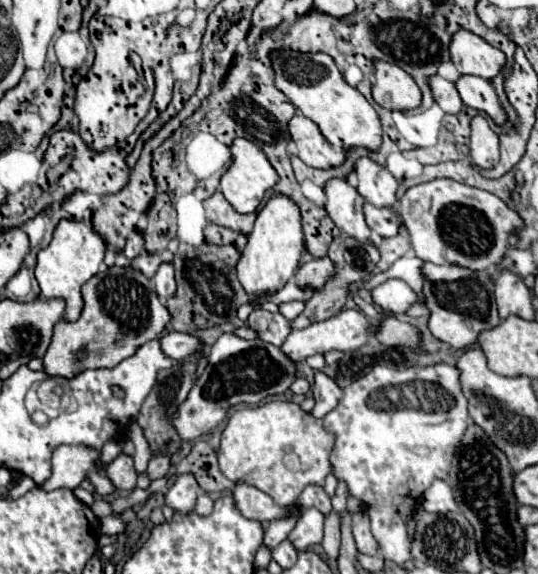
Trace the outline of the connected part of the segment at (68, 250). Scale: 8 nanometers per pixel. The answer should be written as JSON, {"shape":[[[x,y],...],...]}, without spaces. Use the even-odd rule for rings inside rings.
{"shape":[[[65,217],[59,221],[55,227],[51,243],[37,253],[37,267],[35,267],[35,277],[41,287],[41,297],[53,299],[61,297],[67,303],[65,309],[65,319],[75,321],[83,309],[83,299],[81,299],[81,285],[93,277],[99,271],[99,265],[105,255],[105,241],[103,237],[95,231],[91,223],[77,221],[73,217]]]}

